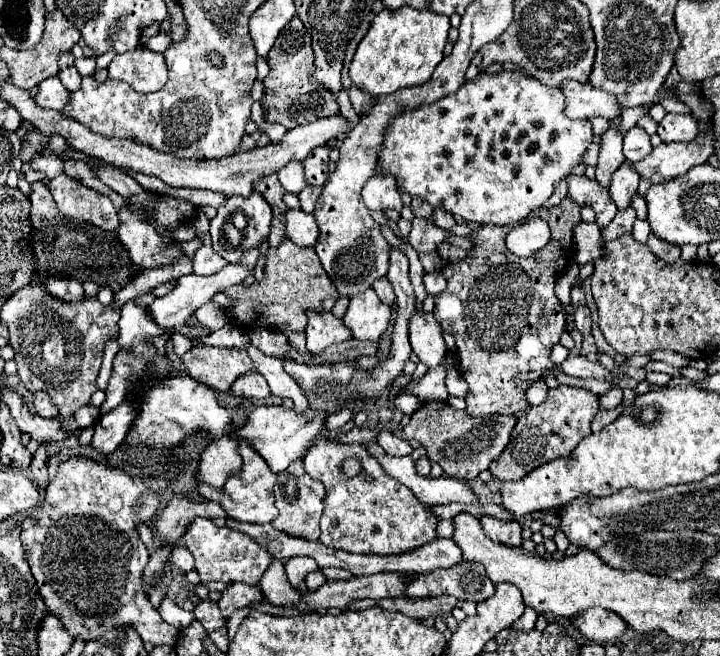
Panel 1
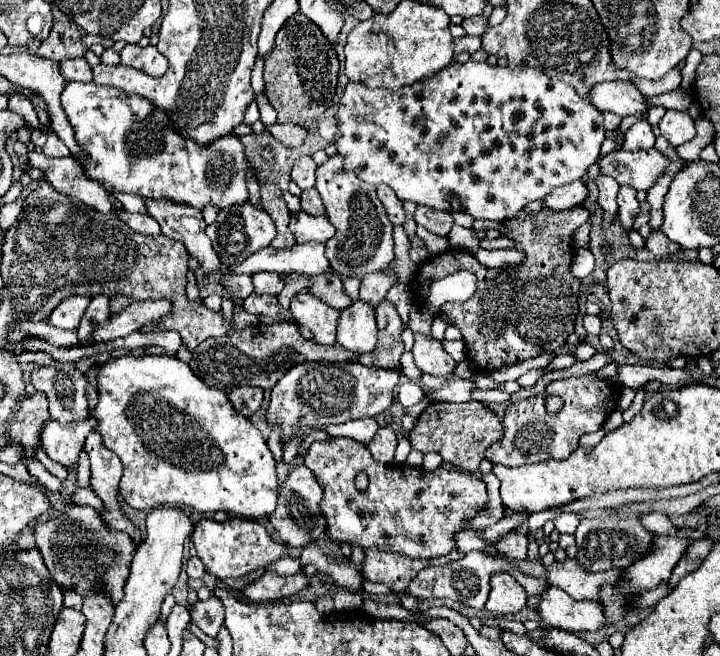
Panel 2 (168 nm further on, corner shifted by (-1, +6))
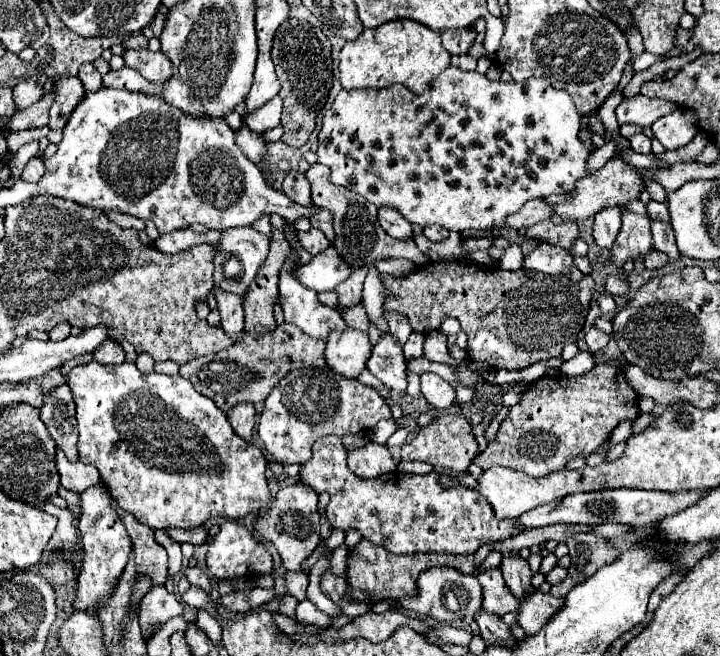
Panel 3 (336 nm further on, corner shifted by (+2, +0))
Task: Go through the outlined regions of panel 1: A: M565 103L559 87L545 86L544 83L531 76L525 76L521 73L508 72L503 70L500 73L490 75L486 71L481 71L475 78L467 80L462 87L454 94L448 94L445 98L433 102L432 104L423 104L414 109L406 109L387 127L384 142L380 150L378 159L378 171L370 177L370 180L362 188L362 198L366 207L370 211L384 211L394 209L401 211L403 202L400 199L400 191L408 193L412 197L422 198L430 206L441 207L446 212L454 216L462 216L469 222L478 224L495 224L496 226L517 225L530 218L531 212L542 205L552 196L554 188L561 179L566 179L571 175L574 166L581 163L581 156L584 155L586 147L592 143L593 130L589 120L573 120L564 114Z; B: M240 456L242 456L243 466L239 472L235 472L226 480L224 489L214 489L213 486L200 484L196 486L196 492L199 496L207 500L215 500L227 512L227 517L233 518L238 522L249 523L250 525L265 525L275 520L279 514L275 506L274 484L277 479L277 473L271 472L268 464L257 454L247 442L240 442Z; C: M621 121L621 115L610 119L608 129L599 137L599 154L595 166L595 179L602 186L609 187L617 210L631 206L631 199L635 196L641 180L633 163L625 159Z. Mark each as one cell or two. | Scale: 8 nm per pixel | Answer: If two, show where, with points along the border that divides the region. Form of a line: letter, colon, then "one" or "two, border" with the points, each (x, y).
A: two, border (381, 171), (387, 170), (395, 178), (399, 191)
B: one
C: two, border (625, 159), (610, 175), (609, 187)

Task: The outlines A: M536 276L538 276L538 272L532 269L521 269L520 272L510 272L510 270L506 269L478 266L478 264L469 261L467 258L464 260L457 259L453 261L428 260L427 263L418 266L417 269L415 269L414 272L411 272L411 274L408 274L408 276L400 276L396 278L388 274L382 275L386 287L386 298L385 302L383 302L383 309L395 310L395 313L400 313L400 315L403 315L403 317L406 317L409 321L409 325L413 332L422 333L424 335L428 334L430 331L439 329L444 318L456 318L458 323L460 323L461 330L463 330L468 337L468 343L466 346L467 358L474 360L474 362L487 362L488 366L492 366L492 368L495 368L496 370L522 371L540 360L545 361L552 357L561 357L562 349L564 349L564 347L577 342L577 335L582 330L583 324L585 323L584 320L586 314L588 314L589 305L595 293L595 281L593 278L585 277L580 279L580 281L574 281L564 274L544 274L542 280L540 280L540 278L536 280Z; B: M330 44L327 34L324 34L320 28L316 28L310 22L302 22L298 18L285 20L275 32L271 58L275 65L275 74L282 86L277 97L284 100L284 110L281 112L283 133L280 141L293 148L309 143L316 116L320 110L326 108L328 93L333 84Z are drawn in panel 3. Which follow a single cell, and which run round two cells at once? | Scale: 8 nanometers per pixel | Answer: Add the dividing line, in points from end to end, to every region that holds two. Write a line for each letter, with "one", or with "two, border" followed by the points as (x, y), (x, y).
A: one
B: one

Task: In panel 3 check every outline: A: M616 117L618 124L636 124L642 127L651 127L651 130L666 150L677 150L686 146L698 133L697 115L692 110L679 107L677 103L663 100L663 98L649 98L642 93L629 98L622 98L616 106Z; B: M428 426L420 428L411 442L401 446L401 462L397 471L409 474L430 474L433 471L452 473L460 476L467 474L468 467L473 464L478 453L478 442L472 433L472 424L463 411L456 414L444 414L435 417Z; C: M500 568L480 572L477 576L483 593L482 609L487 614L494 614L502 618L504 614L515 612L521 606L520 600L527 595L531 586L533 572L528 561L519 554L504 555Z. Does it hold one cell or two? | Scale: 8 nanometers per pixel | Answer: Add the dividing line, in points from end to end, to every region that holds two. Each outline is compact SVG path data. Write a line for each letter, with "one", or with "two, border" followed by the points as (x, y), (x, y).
A: two, border (678, 106), (670, 113), (659, 117), (651, 126)
B: two, border (402, 461), (425, 461), (435, 470)
C: two, border (500, 568), (507, 588), (519, 601)

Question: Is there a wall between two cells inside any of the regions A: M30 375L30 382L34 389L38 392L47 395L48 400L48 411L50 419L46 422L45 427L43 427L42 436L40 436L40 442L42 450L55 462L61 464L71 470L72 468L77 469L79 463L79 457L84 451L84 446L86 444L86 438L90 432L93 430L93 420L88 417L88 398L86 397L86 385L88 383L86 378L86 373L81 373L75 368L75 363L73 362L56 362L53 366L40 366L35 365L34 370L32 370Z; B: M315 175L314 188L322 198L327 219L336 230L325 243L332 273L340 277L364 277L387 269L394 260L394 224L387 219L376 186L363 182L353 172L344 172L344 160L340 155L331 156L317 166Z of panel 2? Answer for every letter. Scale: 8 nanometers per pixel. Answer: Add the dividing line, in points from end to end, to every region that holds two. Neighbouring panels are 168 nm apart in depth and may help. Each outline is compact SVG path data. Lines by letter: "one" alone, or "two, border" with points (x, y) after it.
A: two, border (88, 418), (67, 427), (63, 427), (54, 419), (50, 419)
B: one

